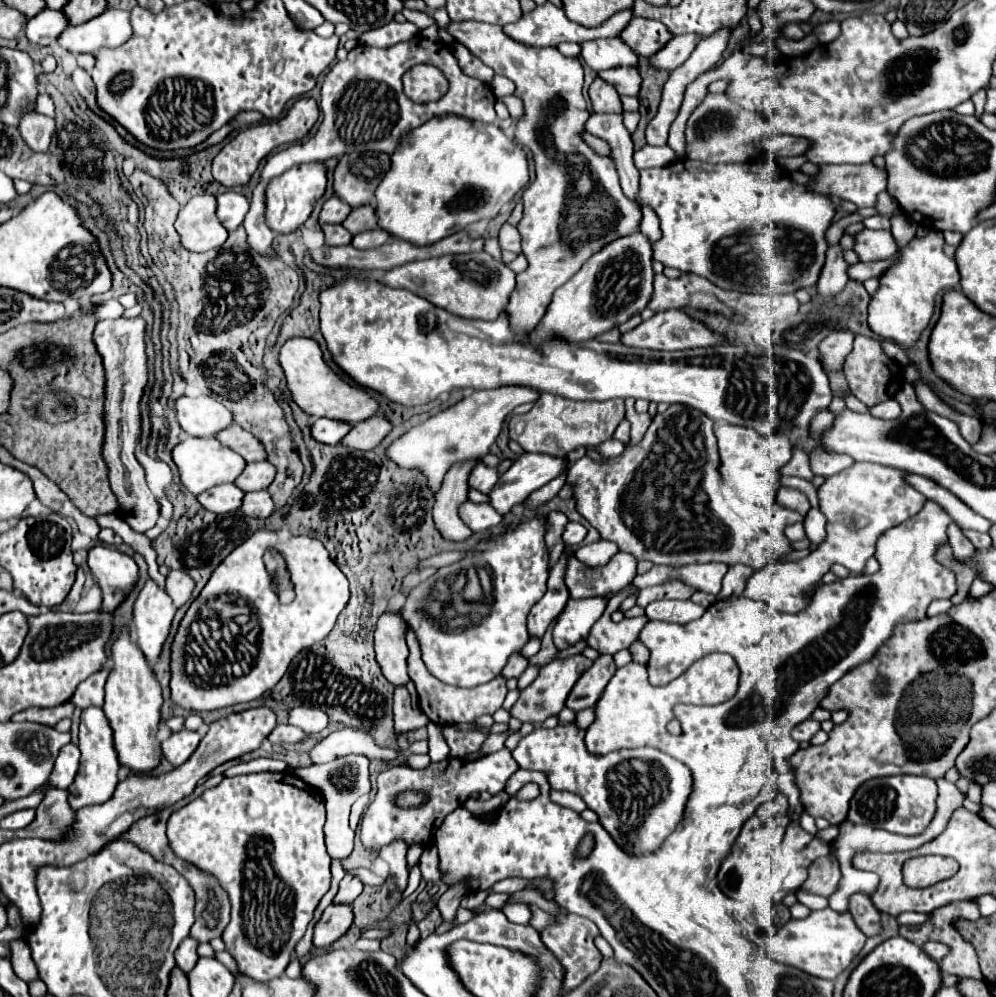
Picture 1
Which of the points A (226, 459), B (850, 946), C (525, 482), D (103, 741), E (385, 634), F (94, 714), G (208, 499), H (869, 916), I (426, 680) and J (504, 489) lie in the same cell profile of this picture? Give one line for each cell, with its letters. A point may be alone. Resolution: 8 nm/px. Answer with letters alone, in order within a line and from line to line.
A
B
C J
D F
E
G
H
I

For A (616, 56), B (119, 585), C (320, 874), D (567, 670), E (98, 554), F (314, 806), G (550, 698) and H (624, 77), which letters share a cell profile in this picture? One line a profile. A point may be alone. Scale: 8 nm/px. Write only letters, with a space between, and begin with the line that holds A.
A
B E
C F
D G
H

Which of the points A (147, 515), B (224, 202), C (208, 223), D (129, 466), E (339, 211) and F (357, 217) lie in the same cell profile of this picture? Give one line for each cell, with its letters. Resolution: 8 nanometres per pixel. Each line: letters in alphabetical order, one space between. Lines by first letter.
A D
B
C
E
F

